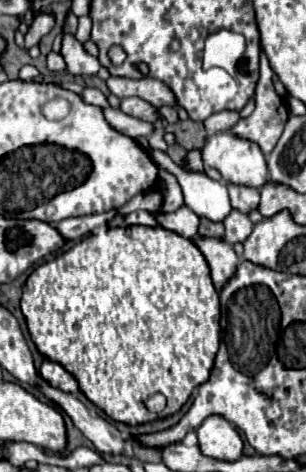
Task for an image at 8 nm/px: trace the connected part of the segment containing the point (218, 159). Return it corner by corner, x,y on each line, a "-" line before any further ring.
232,132
210,134
200,150
202,162
216,168
226,182
260,188
268,180
268,168
258,144

